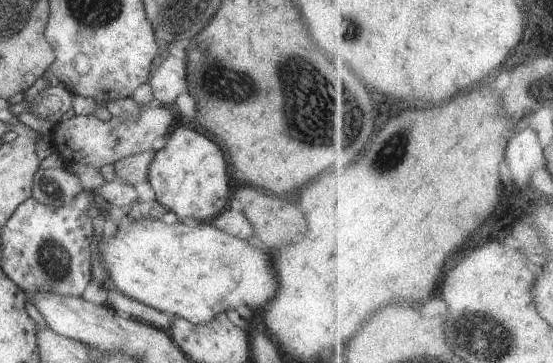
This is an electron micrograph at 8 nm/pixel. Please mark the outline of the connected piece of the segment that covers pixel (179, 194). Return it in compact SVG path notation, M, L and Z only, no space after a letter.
M178 127L168 137L166 146L156 152L150 164L147 179L154 189L157 202L173 211L180 220L192 217L198 222L210 222L220 215L223 209L226 210L226 204L232 199L226 166L226 157L222 149L199 128Z

